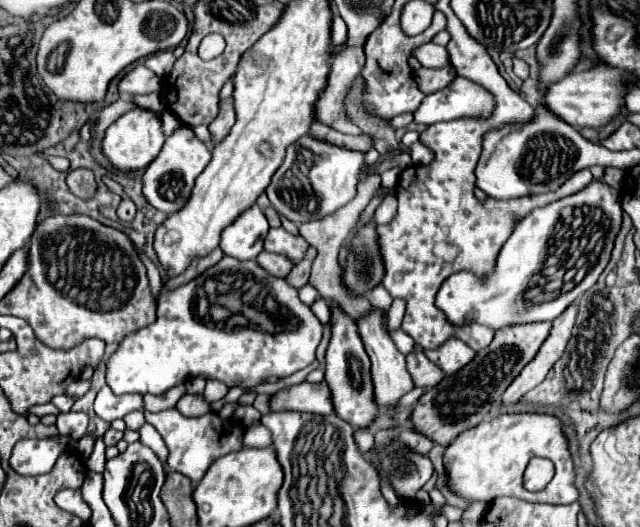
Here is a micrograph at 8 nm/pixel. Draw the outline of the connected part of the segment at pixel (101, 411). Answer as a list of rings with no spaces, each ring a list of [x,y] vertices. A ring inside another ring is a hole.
[[[103,386],[95,398],[95,414],[105,422],[123,418],[131,410],[143,410],[143,398],[139,394],[115,396],[109,386]]]

